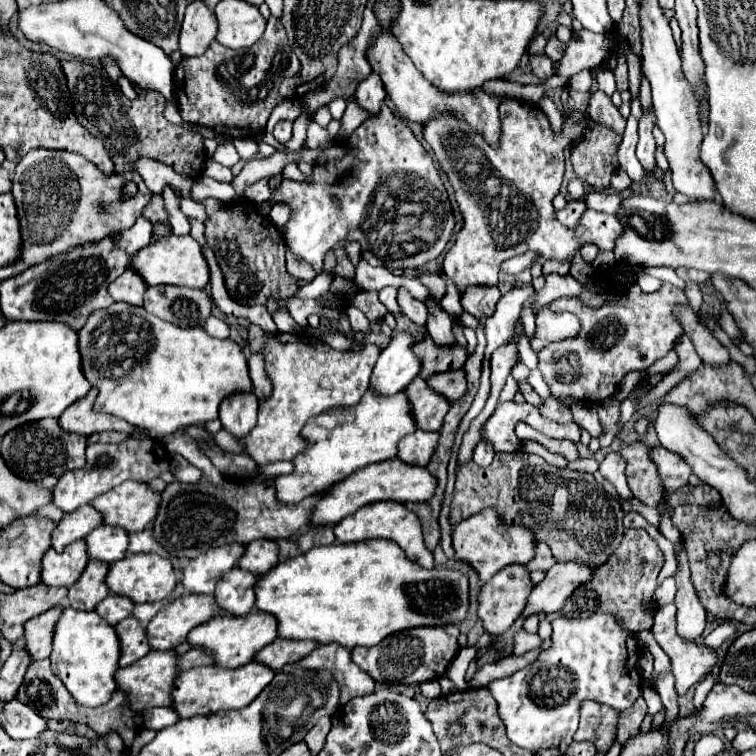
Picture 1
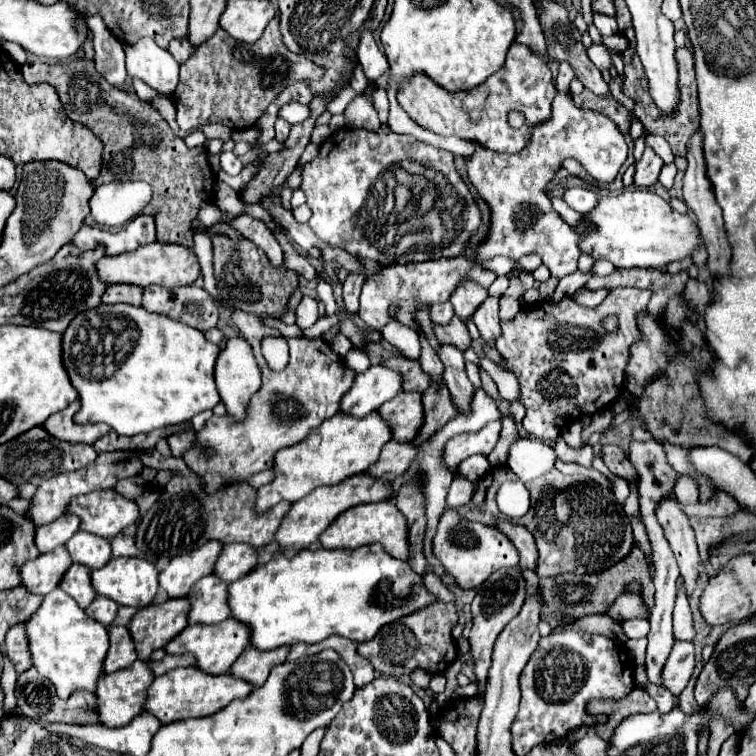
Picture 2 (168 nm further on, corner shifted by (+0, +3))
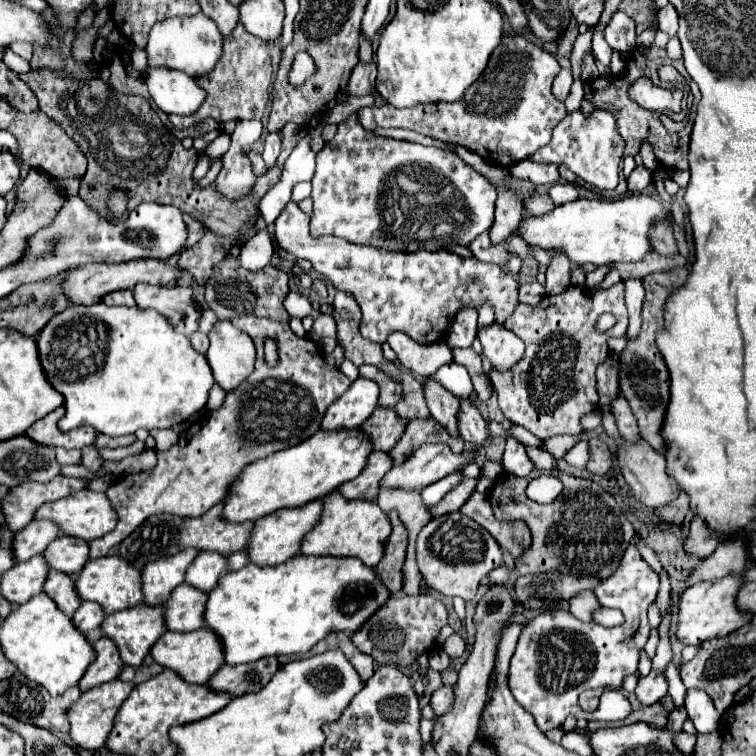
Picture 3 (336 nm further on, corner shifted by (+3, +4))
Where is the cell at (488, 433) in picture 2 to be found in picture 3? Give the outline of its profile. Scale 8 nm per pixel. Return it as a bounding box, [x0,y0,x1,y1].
[379,444,471,490]

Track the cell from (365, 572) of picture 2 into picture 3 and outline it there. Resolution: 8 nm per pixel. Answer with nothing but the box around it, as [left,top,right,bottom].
[203,556,389,666]

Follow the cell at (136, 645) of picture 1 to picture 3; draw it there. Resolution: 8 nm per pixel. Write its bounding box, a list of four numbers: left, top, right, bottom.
[79,638,123,692]

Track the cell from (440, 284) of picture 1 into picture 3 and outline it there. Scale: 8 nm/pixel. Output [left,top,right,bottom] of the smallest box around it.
[275,200,519,344]

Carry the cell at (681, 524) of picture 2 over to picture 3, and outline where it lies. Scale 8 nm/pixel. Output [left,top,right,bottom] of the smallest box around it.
[617,440,677,508]

